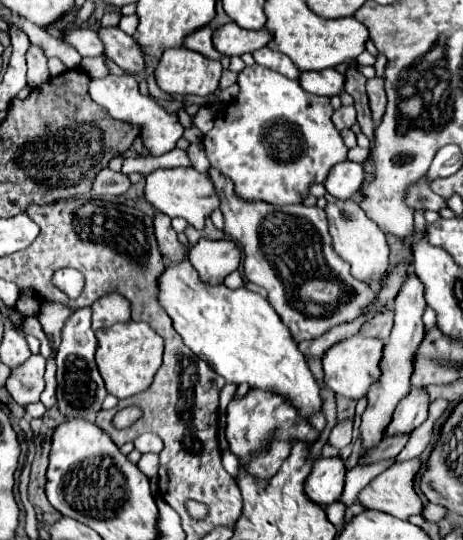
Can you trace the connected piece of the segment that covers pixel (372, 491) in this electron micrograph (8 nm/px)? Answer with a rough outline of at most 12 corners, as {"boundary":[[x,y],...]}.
{"boundary":[[421,457],[391,465],[359,493],[397,519],[423,511]]}

